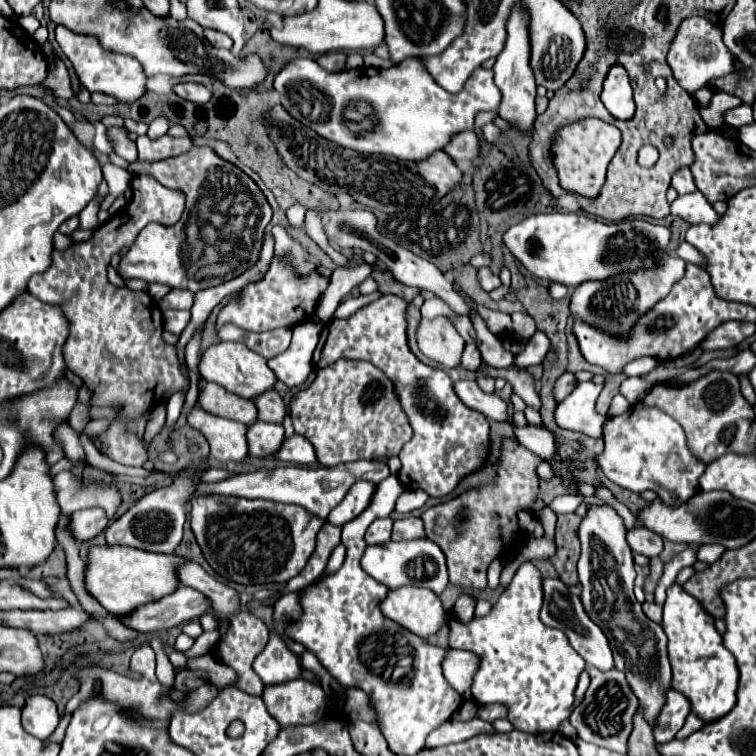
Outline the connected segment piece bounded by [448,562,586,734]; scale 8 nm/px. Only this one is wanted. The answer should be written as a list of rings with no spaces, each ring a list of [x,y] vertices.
[[[532,562],[520,564],[512,584],[502,592],[494,608],[484,618],[474,618],[468,624],[458,620],[450,620],[450,648],[470,650],[480,656],[480,668],[474,676],[472,694],[478,704],[506,704],[508,720],[516,730],[538,734],[546,730],[556,730],[562,720],[570,716],[570,708],[574,704],[574,690],[578,684],[578,676],[584,670],[584,658],[570,646],[566,634],[562,630],[550,628],[540,620],[544,592],[542,592],[542,574]]]

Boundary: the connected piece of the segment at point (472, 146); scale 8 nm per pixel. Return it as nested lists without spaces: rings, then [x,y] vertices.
[[[460,132],[452,136],[450,146],[444,148],[456,162],[458,160],[474,160],[480,154],[480,138],[474,132]]]

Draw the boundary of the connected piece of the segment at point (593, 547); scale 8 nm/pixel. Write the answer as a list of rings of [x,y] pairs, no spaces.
[[[590,504],[586,516],[580,522],[578,538],[582,544],[582,554],[578,560],[578,576],[582,584],[580,600],[588,616],[606,634],[614,652],[616,668],[626,674],[626,680],[640,702],[640,710],[646,722],[654,728],[656,718],[666,704],[666,692],[672,688],[672,668],[666,650],[668,638],[660,624],[646,618],[642,606],[634,598],[636,570],[632,550],[626,542],[626,528],[622,518],[608,506]]]

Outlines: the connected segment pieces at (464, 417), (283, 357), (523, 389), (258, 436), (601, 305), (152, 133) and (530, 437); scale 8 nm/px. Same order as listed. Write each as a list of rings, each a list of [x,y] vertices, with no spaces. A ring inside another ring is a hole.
[[[382,296],[370,306],[360,308],[346,320],[334,318],[326,324],[324,342],[314,354],[314,368],[326,368],[338,358],[366,360],[378,366],[394,384],[402,410],[406,412],[414,436],[402,448],[402,468],[398,478],[406,490],[424,490],[428,496],[446,496],[458,480],[474,472],[488,454],[488,420],[484,414],[464,406],[452,388],[452,380],[440,368],[422,364],[408,348],[406,310],[408,300]]]
[[[306,322],[292,328],[292,344],[286,352],[268,360],[276,378],[286,386],[300,386],[312,372],[312,352],[318,344],[322,322]]]
[[[488,368],[488,376],[492,376],[492,378],[502,376],[504,380],[508,380],[508,382],[514,386],[514,392],[516,392],[518,396],[522,396],[524,402],[526,402],[530,408],[534,408],[536,412],[540,412],[540,396],[538,396],[536,390],[534,390],[534,380],[532,380],[530,374],[520,372],[520,370],[516,370],[516,368],[510,368],[510,370]]]
[[[254,422],[248,426],[246,432],[248,438],[248,450],[256,458],[272,458],[284,442],[284,428],[278,424],[266,424],[266,422]]]
[[[666,256],[664,262],[660,262],[658,270],[638,270],[612,276],[602,282],[584,282],[570,296],[570,312],[582,322],[610,336],[630,336],[630,330],[634,330],[634,324],[638,324],[642,314],[646,314],[646,310],[652,310],[662,298],[666,298],[666,294],[672,290],[674,282],[682,278],[682,274],[686,274],[686,262],[678,256]]]
[[[158,118],[148,125],[148,136],[150,138],[160,138],[168,132],[168,128],[170,128],[170,120],[168,118]]]
[[[528,426],[528,428],[518,428],[514,430],[516,438],[520,440],[522,446],[526,446],[528,450],[532,450],[534,454],[542,456],[544,460],[552,460],[552,452],[554,452],[554,438],[548,430],[538,428],[538,426]]]

